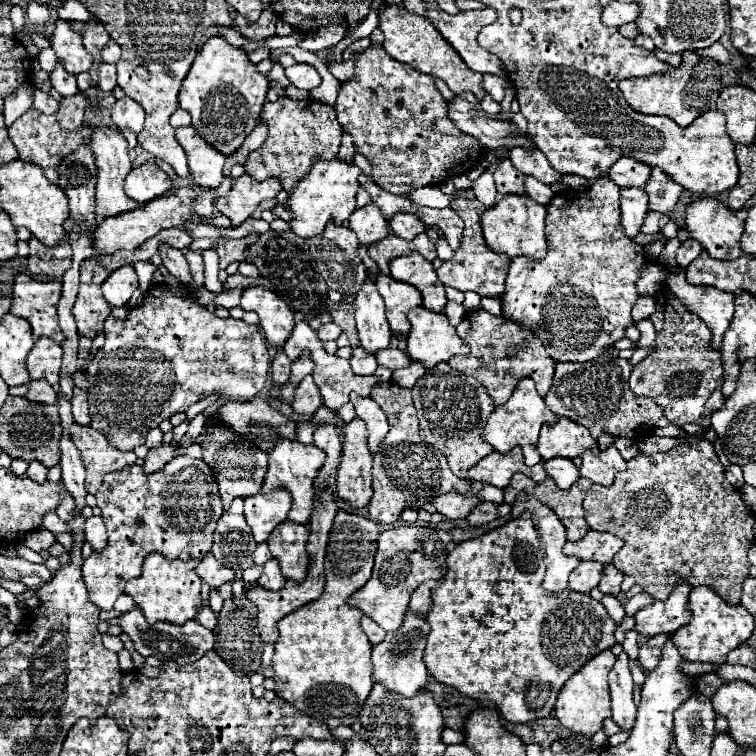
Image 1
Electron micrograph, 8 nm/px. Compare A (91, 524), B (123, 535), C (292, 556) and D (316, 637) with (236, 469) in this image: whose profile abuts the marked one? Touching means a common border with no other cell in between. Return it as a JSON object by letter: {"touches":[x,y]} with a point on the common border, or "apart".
{"A":"apart","B":{"touches":[216,480]},"C":"apart","D":"apart"}

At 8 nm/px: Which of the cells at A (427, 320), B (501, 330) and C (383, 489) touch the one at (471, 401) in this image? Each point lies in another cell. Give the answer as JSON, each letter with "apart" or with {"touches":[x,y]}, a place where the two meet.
{"A":{"touches":[437,364]},"B":{"touches":[476,380]},"C":{"touches":[430,443]}}

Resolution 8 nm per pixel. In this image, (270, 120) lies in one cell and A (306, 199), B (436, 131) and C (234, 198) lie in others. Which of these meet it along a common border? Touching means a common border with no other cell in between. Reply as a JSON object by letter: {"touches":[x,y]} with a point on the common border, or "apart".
{"A":{"touches":[309,170]},"B":{"touches":[337,119]},"C":{"touches":[265,178]}}

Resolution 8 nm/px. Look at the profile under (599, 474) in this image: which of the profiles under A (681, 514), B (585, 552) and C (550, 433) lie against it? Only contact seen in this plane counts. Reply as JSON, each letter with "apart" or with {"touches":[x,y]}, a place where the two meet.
{"A":{"touches":[614,476]},"B":"apart","C":{"touches":[591,451]}}

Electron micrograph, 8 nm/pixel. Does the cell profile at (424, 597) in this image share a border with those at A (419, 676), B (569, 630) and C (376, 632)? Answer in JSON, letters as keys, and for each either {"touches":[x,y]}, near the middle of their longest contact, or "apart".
{"A":{"touches":[415,614]},"B":{"touches":[432,600]},"C":"apart"}

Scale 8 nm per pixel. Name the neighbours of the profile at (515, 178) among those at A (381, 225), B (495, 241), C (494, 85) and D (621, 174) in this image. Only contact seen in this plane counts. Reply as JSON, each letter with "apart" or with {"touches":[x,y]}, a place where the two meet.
{"A":"apart","B":{"touches":[513,192]},"C":"apart","D":"apart"}

